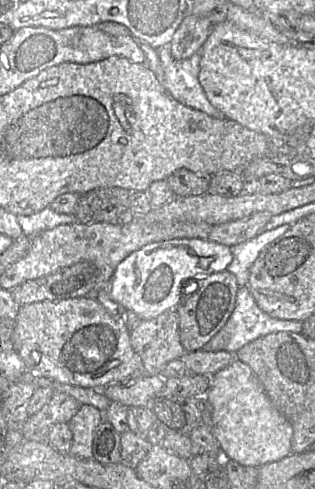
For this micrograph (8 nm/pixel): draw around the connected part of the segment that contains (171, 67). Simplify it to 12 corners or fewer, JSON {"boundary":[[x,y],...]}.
{"boundary":[[170,46],[156,50],[162,85],[177,101],[226,118],[199,83],[200,50],[183,60]]}

